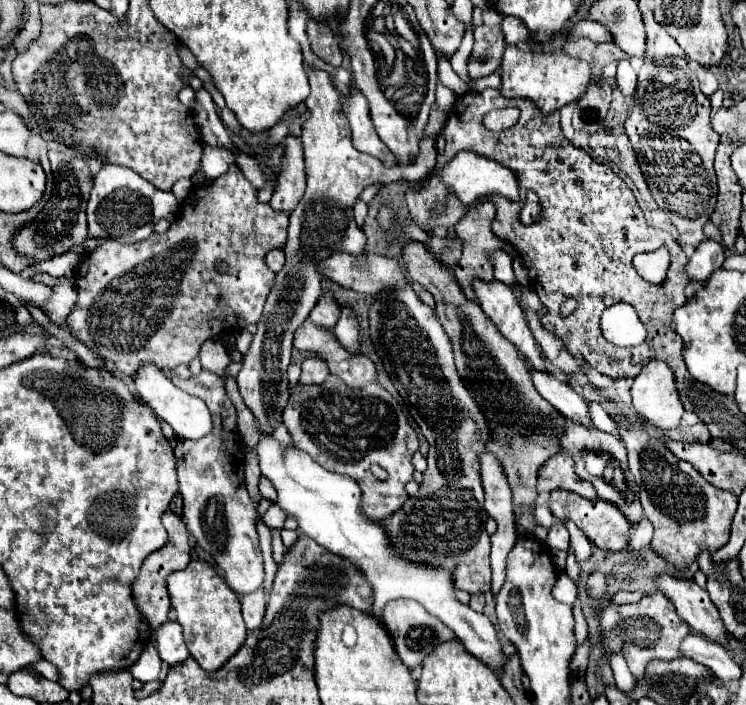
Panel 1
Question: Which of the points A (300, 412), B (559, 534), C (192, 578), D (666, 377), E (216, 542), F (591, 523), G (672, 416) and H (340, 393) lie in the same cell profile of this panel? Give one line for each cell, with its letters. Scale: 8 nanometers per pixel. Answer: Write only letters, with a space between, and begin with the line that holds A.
A H
B
C
D G
E
F

